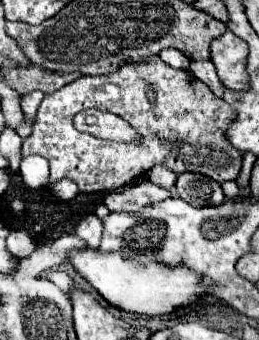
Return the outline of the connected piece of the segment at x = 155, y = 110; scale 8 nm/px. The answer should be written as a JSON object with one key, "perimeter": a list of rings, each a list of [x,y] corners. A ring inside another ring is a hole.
{"perimeter":[[[152,55],[146,61],[136,61],[136,63],[126,63],[122,65],[116,73],[110,75],[96,75],[96,77],[78,77],[76,81],[64,85],[52,95],[46,95],[30,137],[22,139],[22,157],[28,155],[40,155],[48,159],[50,163],[50,183],[56,183],[60,179],[72,179],[82,193],[96,193],[96,191],[118,191],[118,187],[128,185],[130,181],[138,179],[144,175],[152,165],[164,165],[172,169],[174,173],[184,173],[188,169],[196,173],[204,173],[212,177],[218,183],[224,181],[236,181],[236,177],[242,171],[242,151],[232,147],[226,139],[226,131],[230,123],[236,119],[236,109],[228,105],[224,99],[214,97],[214,93],[192,73],[174,69],[166,65],[158,55]],[[148,89],[152,89],[156,101],[154,105],[148,101]],[[96,107],[100,111],[114,113],[128,121],[140,135],[142,143],[114,143],[114,141],[104,141],[88,133],[80,133],[74,127],[74,115],[88,109]]]}

